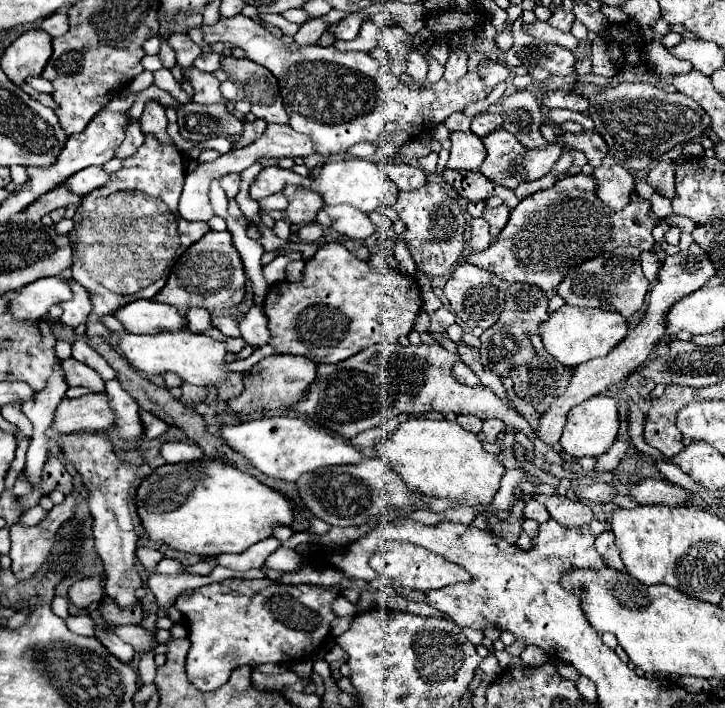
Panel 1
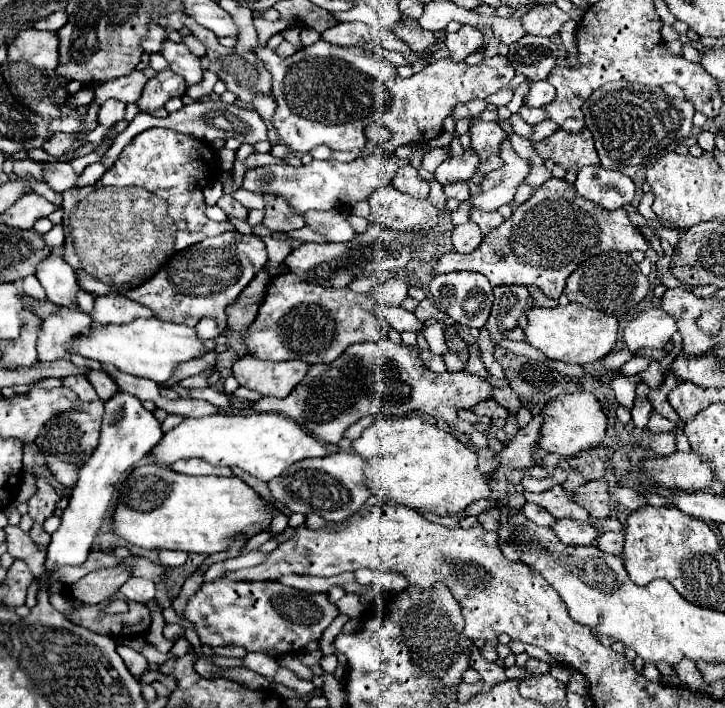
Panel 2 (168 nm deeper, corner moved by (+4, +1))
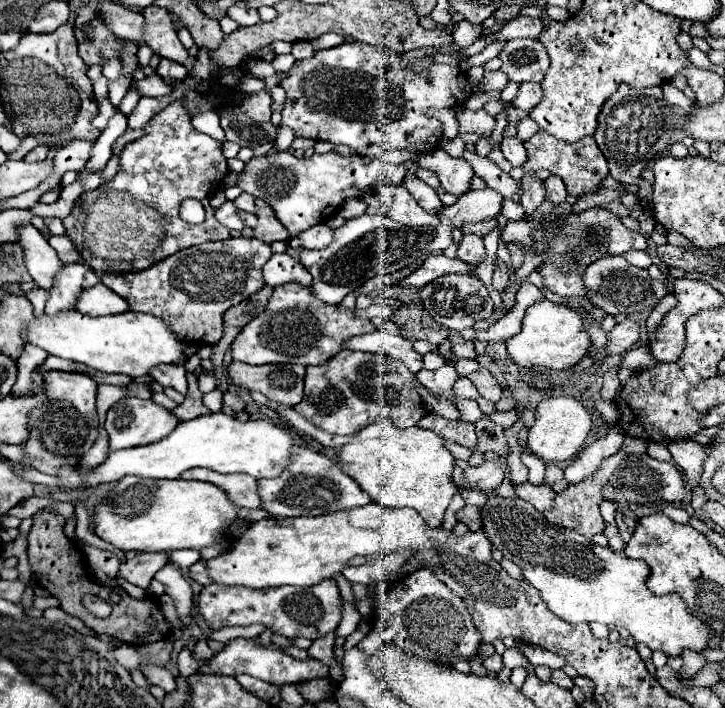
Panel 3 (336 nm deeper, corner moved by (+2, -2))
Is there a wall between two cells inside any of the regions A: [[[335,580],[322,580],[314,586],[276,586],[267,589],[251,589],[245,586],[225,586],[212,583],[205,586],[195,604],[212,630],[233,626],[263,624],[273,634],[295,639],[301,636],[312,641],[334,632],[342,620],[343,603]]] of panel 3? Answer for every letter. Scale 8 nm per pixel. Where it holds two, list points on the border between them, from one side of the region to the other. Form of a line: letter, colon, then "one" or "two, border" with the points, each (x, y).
A: one

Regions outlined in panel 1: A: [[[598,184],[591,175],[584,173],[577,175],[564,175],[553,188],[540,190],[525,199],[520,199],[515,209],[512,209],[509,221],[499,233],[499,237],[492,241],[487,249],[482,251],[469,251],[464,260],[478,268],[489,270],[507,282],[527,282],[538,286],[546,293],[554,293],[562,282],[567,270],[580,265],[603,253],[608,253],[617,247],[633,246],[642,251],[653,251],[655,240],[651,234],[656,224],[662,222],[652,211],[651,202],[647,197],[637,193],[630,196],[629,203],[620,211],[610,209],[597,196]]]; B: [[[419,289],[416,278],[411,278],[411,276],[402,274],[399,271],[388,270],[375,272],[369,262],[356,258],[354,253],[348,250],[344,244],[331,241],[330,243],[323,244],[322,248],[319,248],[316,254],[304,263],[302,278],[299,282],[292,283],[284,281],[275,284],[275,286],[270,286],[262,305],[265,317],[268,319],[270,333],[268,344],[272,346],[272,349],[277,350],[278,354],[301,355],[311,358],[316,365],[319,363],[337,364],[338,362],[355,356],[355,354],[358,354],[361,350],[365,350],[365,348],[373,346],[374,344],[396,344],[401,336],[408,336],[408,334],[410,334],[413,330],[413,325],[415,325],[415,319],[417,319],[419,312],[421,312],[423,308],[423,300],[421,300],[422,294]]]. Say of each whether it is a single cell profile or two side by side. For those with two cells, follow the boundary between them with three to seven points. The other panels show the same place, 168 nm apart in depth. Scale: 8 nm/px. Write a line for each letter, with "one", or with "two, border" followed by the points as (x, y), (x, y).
A: one
B: one

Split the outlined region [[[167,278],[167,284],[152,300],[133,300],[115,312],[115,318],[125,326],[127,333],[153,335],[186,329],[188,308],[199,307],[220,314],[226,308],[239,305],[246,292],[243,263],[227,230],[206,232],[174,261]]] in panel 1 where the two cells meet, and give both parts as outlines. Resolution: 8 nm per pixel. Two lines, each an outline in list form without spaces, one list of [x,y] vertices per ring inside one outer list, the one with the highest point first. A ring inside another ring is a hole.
[[[227,230],[206,232],[174,261],[167,278],[167,284],[152,301],[174,306],[184,320],[190,307],[199,307],[213,314],[220,314],[226,308],[239,305],[246,292],[247,277],[243,263]]]
[[[133,300],[120,307],[115,318],[125,326],[127,333],[157,334],[186,329],[186,323],[177,308],[152,300]]]

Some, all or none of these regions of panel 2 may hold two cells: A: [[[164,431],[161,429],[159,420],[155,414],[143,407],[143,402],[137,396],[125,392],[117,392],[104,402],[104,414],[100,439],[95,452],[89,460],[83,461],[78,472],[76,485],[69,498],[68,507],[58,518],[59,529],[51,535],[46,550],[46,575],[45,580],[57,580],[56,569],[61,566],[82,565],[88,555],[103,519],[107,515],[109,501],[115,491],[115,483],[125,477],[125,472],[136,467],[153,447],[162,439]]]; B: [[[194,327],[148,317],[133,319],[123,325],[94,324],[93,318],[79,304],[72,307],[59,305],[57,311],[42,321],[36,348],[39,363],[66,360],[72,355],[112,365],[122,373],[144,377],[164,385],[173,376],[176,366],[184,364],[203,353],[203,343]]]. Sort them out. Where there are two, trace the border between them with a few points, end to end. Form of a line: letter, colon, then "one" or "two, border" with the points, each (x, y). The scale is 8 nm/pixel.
A: one
B: two, border (93, 323), (86, 331), (76, 334), (66, 344), (69, 356)

